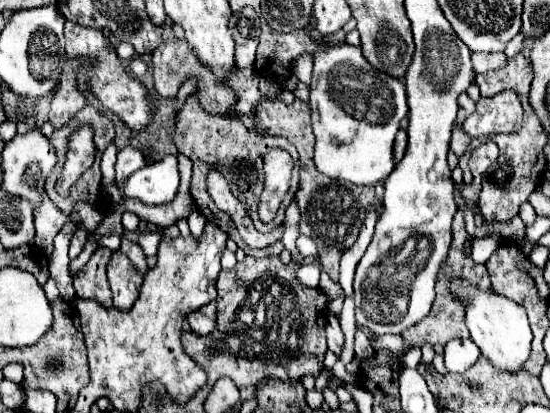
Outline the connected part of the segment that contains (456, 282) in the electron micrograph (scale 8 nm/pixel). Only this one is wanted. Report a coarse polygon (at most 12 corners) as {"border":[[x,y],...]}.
{"border":[[464,278],[470,338],[498,370],[518,372],[530,356],[524,308]]}

